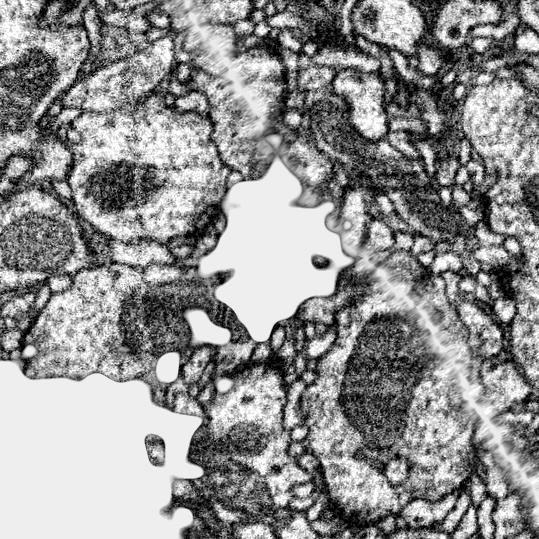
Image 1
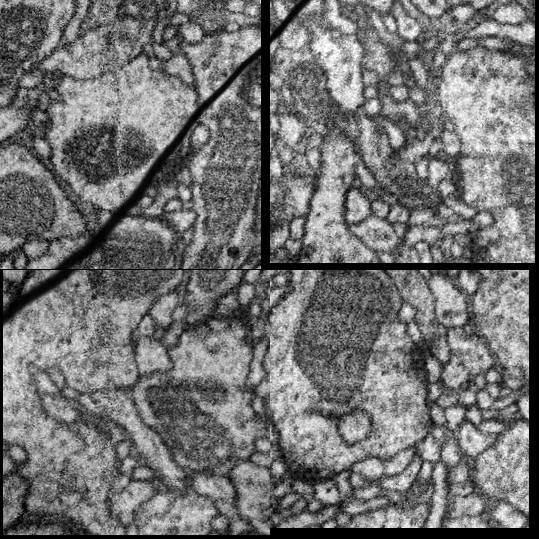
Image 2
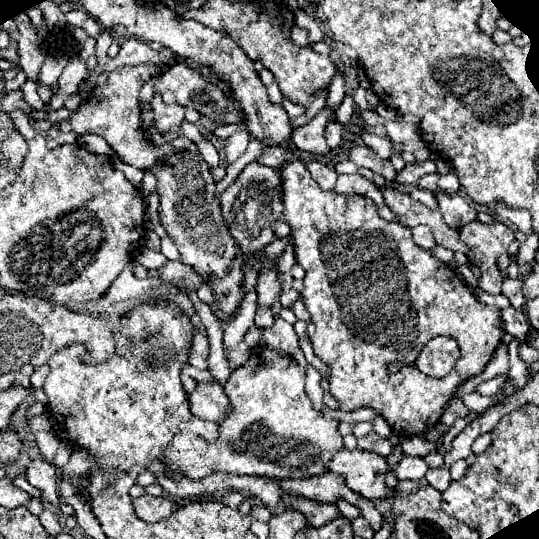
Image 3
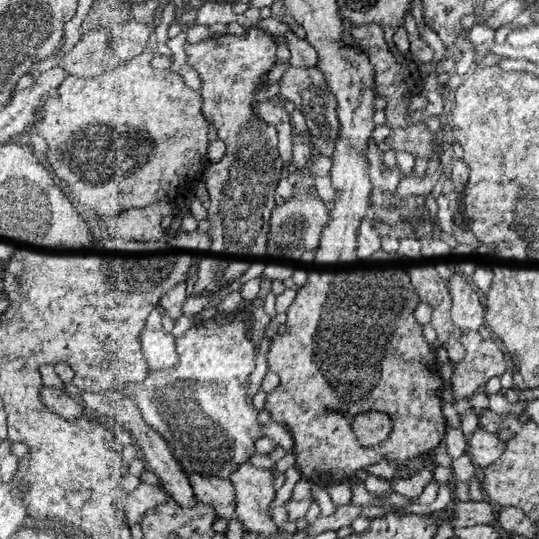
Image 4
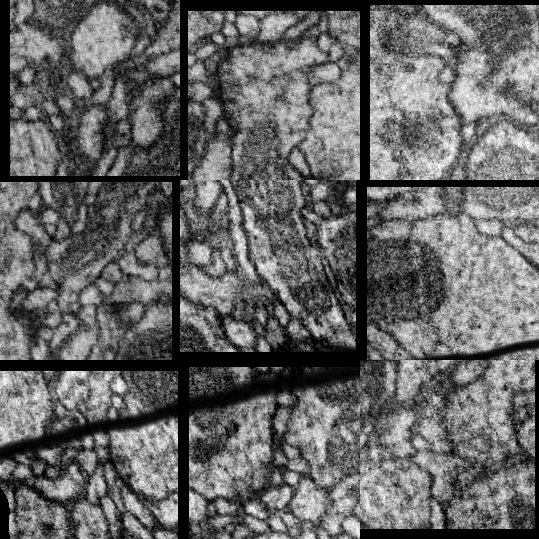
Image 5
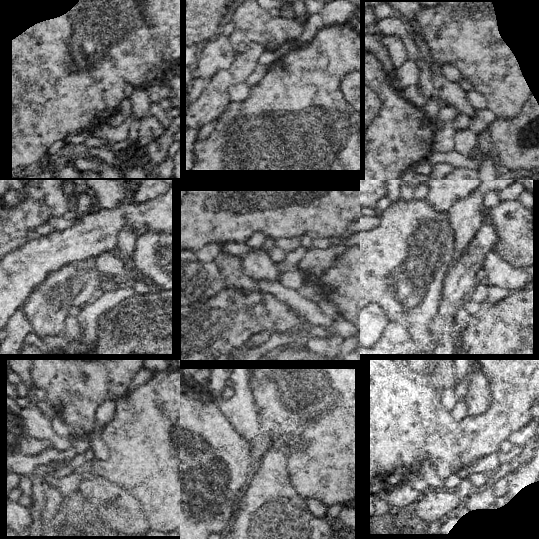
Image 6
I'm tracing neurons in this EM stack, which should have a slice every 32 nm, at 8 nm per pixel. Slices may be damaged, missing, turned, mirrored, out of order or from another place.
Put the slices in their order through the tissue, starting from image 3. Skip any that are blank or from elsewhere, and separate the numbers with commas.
3, 6, 4, 2, 1, 5

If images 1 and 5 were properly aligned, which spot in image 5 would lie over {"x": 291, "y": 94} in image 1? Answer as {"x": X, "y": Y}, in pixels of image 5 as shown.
{"x": 217, "y": 100}

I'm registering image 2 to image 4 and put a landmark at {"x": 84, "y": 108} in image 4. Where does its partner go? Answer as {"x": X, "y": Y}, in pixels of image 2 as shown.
{"x": 85, "y": 108}

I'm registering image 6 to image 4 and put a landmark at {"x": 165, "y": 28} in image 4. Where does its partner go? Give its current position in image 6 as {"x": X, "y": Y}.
{"x": 71, "y": 461}

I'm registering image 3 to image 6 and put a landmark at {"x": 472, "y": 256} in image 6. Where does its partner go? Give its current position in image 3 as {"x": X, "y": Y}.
{"x": 295, "y": 500}

